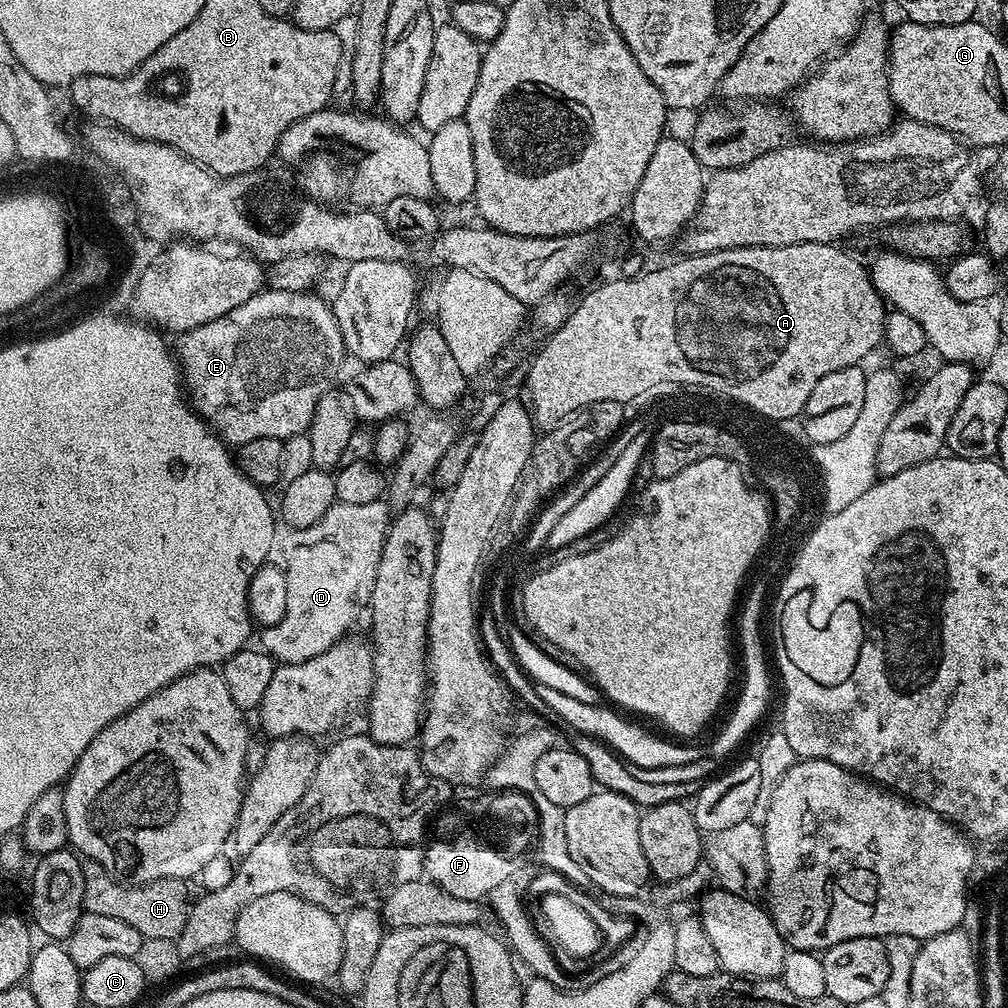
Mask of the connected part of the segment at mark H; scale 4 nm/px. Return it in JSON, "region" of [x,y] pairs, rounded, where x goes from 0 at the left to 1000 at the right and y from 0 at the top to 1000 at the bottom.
{"region":[[[83,857],[83,903],[101,907],[105,911],[117,911],[137,923],[143,932],[167,931],[176,933],[185,919],[188,900],[188,878],[182,873],[161,871],[148,877],[124,877],[110,869],[100,857]]]}

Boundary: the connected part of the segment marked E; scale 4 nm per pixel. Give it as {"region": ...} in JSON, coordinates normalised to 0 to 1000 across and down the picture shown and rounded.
{"region":[[[259,288],[255,294],[248,296],[248,300],[240,300],[236,308],[228,308],[228,312],[220,312],[220,315],[212,315],[212,319],[204,319],[195,325],[189,325],[188,329],[182,330],[179,337],[173,341],[173,352],[179,362],[179,371],[182,384],[185,386],[186,396],[189,404],[202,417],[202,420],[227,442],[237,442],[244,438],[252,438],[252,435],[276,435],[284,438],[292,432],[305,430],[312,415],[312,407],[315,399],[330,384],[329,373],[337,369],[337,360],[343,357],[341,347],[341,336],[339,327],[335,327],[335,319],[331,315],[328,305],[320,302],[315,295],[310,294],[309,289],[305,290],[273,290]]]}

